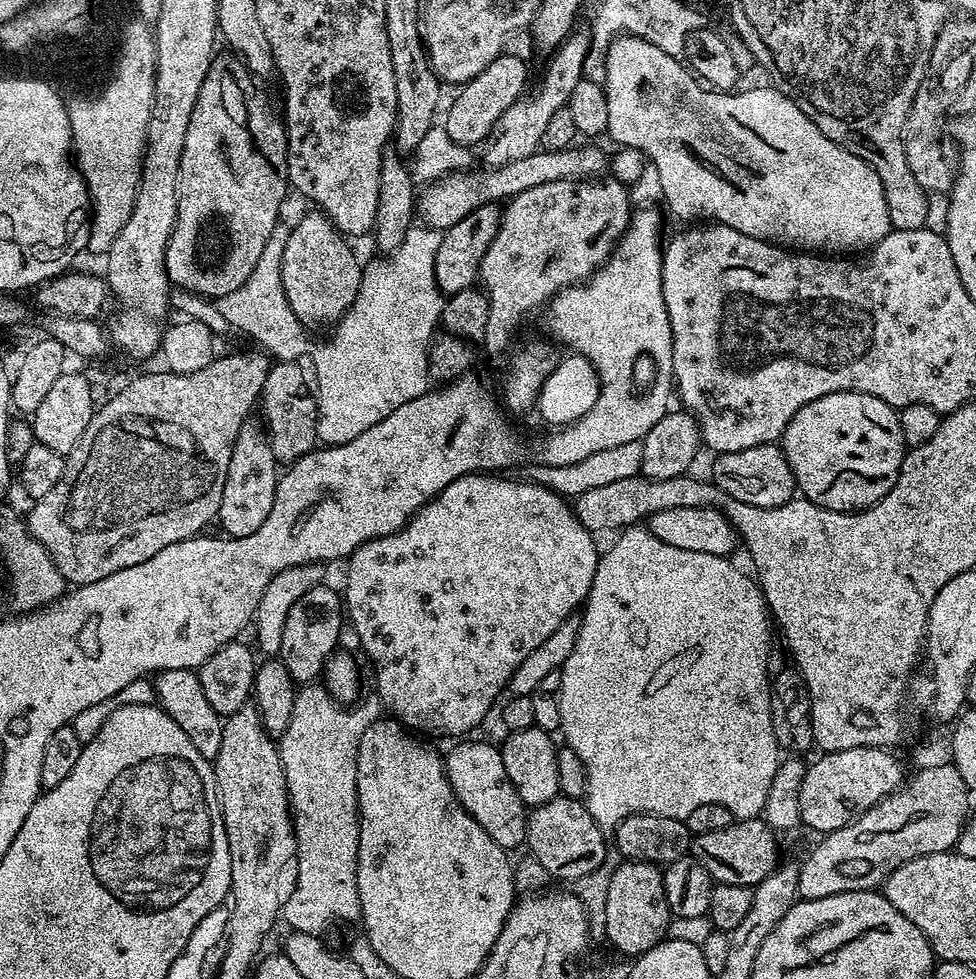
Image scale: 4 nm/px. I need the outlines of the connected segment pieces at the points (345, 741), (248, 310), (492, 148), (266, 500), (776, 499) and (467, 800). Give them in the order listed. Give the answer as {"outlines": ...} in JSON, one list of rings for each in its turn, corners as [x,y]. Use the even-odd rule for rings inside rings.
{"outlines":[[[[323,683],[305,684],[296,693],[294,714],[290,714],[290,726],[286,726],[286,730],[278,738],[280,761],[284,767],[286,786],[288,787],[288,807],[296,829],[296,853],[298,854],[298,882],[294,886],[294,894],[290,894],[290,898],[286,898],[286,906],[282,913],[283,923],[288,923],[288,928],[293,932],[305,932],[319,937],[335,920],[354,920],[354,922],[360,920],[360,895],[358,894],[358,878],[356,877],[356,855],[360,845],[360,814],[356,806],[356,755],[358,754],[358,742],[362,738],[362,734],[366,734],[366,726],[370,726],[370,722],[381,719],[382,716],[382,705],[379,699],[371,699],[365,700],[364,698],[351,706],[345,706],[333,700]]],[[[291,189],[283,196],[282,203],[279,207],[279,220],[271,231],[270,237],[266,240],[266,245],[262,250],[260,258],[251,271],[250,278],[246,280],[233,293],[224,295],[217,299],[218,312],[221,318],[232,328],[250,336],[254,340],[258,340],[263,344],[265,351],[277,361],[280,362],[296,362],[300,357],[307,357],[311,353],[311,343],[308,344],[307,329],[304,324],[300,323],[298,316],[294,314],[294,310],[290,309],[289,299],[286,298],[286,292],[282,290],[280,262],[282,253],[286,248],[286,243],[289,242],[289,234],[297,228],[298,224],[309,211],[310,202],[296,189]]],[[[574,30],[564,39],[564,43],[551,53],[548,66],[544,70],[544,77],[536,89],[533,87],[528,95],[516,101],[502,118],[492,127],[492,134],[483,149],[484,160],[489,169],[500,168],[510,162],[518,162],[530,154],[534,154],[540,148],[542,134],[546,131],[546,125],[550,122],[551,115],[558,110],[568,107],[568,99],[574,86],[585,79],[584,63],[588,60],[588,48],[590,49],[590,36],[587,31]]],[[[249,418],[238,430],[230,454],[230,466],[226,470],[226,486],[222,486],[222,502],[218,517],[219,531],[237,540],[254,534],[266,522],[276,497],[278,461],[268,441],[268,433],[261,421]]],[[[779,443],[752,446],[750,450],[722,452],[712,464],[711,483],[717,484],[726,494],[746,502],[750,506],[782,506],[797,495],[796,479],[790,462],[786,462],[783,447]]],[[[468,738],[453,750],[444,760],[444,768],[448,771],[448,781],[458,798],[458,802],[472,816],[498,846],[505,850],[513,850],[525,843],[528,834],[526,806],[520,801],[514,782],[510,782],[510,774],[506,774],[506,766],[502,762],[502,754],[497,745],[487,744],[484,740]]]]}

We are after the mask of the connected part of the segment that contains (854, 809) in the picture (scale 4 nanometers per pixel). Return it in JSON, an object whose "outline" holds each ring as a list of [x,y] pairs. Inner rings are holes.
{"outline":[[[855,748],[854,750],[838,750],[817,755],[817,760],[807,765],[805,778],[802,780],[799,805],[801,806],[800,824],[805,828],[813,828],[816,834],[827,834],[847,824],[853,824],[866,810],[870,810],[882,798],[905,783],[904,768],[891,756],[891,751],[883,748]]]}

